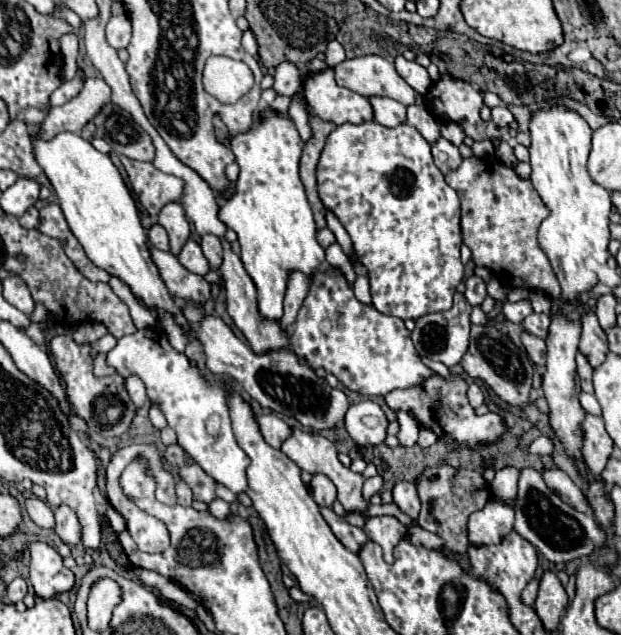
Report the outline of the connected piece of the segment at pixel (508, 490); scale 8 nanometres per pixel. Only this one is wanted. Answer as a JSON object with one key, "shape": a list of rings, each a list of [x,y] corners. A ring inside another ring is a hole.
{"shape":[[[513,467],[497,471],[497,475],[491,483],[491,489],[503,503],[513,503],[513,499],[517,495],[517,477],[519,477],[519,473]]]}

